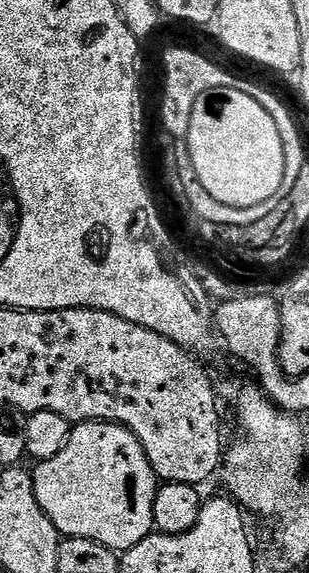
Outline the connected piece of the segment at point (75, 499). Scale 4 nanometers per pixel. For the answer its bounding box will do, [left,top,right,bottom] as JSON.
[33,420,157,554]

